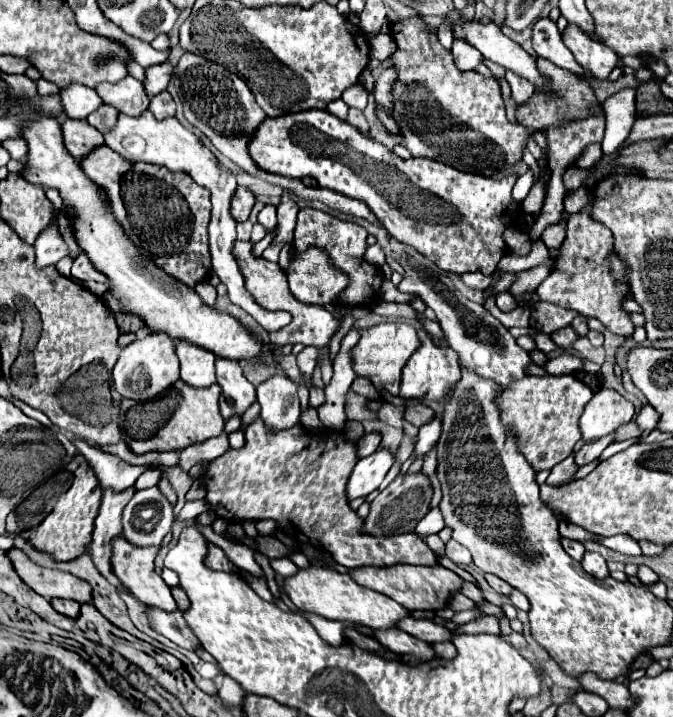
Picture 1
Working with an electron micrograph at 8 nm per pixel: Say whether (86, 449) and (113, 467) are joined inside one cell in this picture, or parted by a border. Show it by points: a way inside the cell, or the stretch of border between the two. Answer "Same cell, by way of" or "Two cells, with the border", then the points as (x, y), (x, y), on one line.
Same cell, by way of (100, 458)

